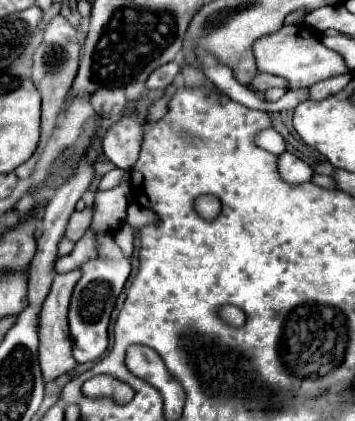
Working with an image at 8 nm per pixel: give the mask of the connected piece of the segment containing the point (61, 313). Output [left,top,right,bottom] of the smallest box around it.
[39,270,81,382]

